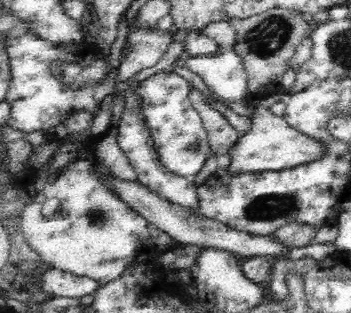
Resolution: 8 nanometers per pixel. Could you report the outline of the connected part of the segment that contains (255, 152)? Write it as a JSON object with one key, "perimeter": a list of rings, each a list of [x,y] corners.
{"perimeter":[[[279,84],[275,90],[261,99],[255,107],[252,117],[252,126],[247,133],[238,137],[232,152],[223,163],[221,172],[259,172],[259,171],[283,171],[295,166],[317,163],[329,155],[327,146],[323,140],[306,136],[303,132],[291,128],[282,117],[271,113],[271,106],[284,99],[286,89]]]}

